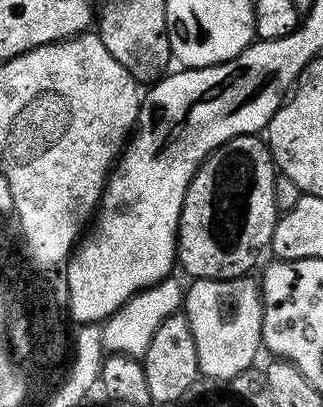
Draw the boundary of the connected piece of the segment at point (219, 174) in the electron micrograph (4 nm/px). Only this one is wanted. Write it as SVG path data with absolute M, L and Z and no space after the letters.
M258 135L233 137L219 149L212 150L195 173L188 191L184 195L184 207L180 211L178 224L177 264L187 273L187 278L232 279L247 276L258 261L258 252L270 244L279 211L274 198L276 166L270 157L270 148Z

